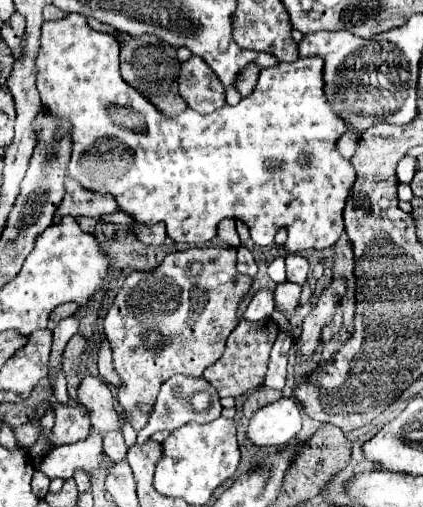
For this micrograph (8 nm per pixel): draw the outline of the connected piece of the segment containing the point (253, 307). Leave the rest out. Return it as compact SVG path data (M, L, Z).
M261 288L255 292L251 304L247 306L245 310L245 320L249 322L255 322L255 320L261 320L261 318L269 318L273 314L275 306L273 306L273 290L269 288Z

